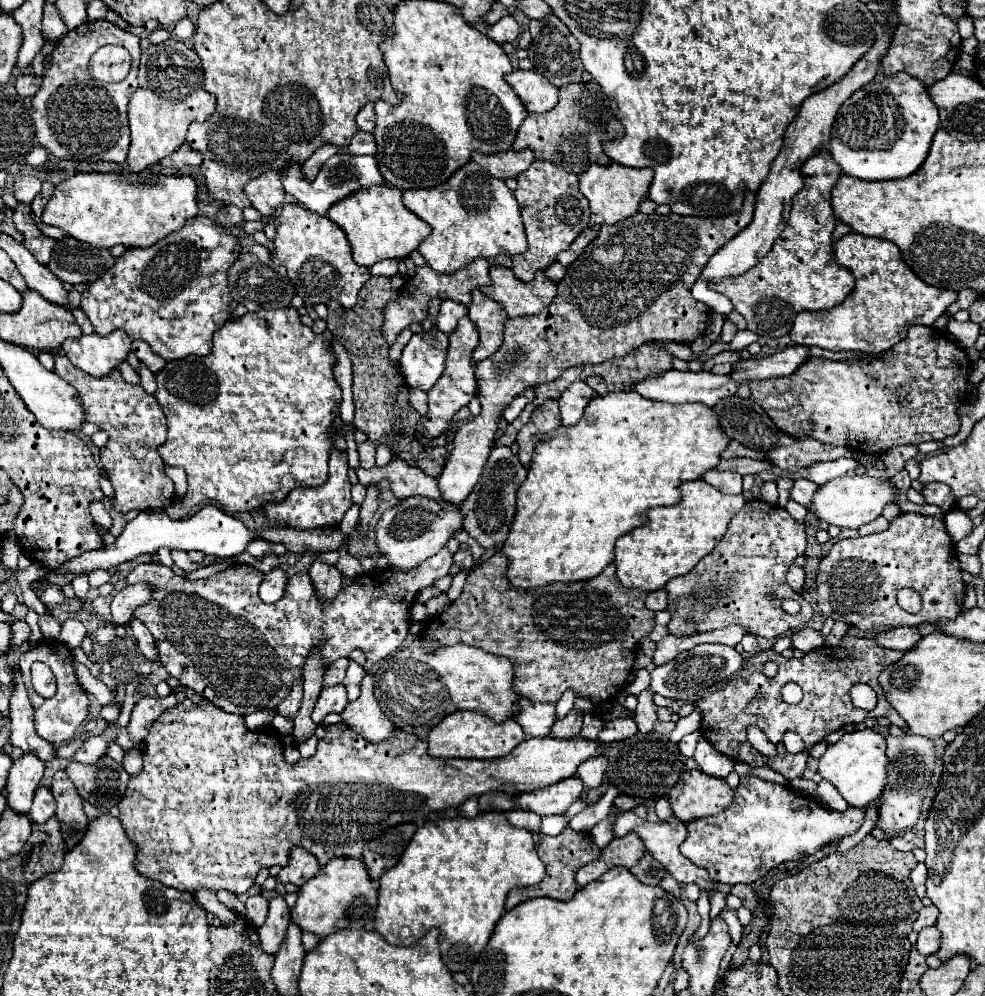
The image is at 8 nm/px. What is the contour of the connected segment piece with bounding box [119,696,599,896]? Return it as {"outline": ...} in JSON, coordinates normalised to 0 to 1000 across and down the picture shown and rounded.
{"outline":[[[204,699],[204,705],[196,705],[194,701],[184,703],[178,711],[168,713],[153,729],[151,739],[147,739],[147,751],[145,751],[145,773],[137,779],[131,781],[129,787],[129,795],[121,805],[121,823],[127,831],[127,835],[131,837],[131,841],[139,847],[139,873],[151,882],[157,882],[161,886],[165,886],[168,890],[176,890],[180,894],[188,894],[192,898],[198,898],[200,894],[208,892],[214,896],[222,896],[222,894],[230,894],[239,900],[249,898],[257,888],[259,888],[259,880],[263,878],[263,873],[267,869],[289,869],[293,863],[293,853],[297,849],[308,849],[312,855],[316,855],[326,869],[330,869],[336,861],[342,859],[356,859],[356,861],[366,861],[369,857],[369,849],[379,843],[379,839],[385,839],[391,831],[407,827],[407,825],[425,825],[431,823],[438,815],[446,815],[452,811],[462,811],[466,807],[470,807],[472,803],[476,803],[478,799],[488,799],[492,795],[498,793],[513,793],[517,797],[529,797],[529,795],[537,795],[537,793],[545,793],[545,791],[553,791],[557,787],[563,787],[572,781],[584,779],[586,769],[596,763],[598,759],[604,759],[608,755],[606,747],[602,743],[594,743],[594,741],[578,741],[578,743],[563,743],[563,741],[535,741],[531,743],[519,757],[515,757],[513,761],[503,761],[503,763],[486,763],[486,762],[450,762],[440,761],[434,757],[434,747],[429,743],[425,743],[421,737],[413,737],[409,733],[403,733],[401,739],[397,739],[391,745],[385,747],[377,747],[373,743],[369,743],[364,737],[360,737],[358,733],[354,733],[352,727],[338,727],[332,731],[330,739],[328,739],[328,747],[322,747],[322,755],[316,761],[306,761],[299,767],[289,765],[287,761],[287,739],[271,729],[263,735],[253,733],[247,719],[241,717],[230,717],[224,711],[216,709],[212,703],[208,703]]]}

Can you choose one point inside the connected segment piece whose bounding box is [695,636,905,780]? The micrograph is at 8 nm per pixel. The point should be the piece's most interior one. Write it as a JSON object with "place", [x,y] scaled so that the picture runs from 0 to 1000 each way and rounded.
{"place":[839,678]}

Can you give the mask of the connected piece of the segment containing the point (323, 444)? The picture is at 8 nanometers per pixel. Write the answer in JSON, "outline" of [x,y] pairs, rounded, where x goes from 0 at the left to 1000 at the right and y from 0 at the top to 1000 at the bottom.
{"outline":[[[297,307],[283,309],[283,311],[251,313],[245,319],[230,321],[230,325],[216,335],[216,349],[210,357],[190,357],[188,361],[170,363],[168,369],[157,376],[157,382],[159,382],[157,400],[161,402],[172,428],[170,442],[168,446],[161,448],[159,454],[168,466],[188,470],[190,486],[192,486],[190,500],[194,502],[192,506],[196,508],[206,502],[218,502],[235,514],[255,514],[273,502],[287,502],[299,490],[328,486],[332,482],[332,462],[334,462],[334,450],[336,450],[332,444],[332,430],[336,430],[336,426],[340,424],[340,418],[344,416],[344,406],[346,406],[346,390],[340,384],[338,365],[340,365],[340,357],[336,349],[330,345],[330,339],[318,335],[318,331],[306,323],[306,317]]]}

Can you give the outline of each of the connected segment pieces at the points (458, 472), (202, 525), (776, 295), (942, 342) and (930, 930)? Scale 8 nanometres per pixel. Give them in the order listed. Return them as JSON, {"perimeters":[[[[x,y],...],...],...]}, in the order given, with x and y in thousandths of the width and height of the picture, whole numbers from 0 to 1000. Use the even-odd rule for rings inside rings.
{"perimeters":[[[[758,193],[754,211],[736,219],[706,219],[689,215],[671,217],[667,213],[647,213],[622,227],[610,227],[608,237],[576,269],[572,281],[565,283],[565,297],[561,299],[557,309],[541,317],[515,319],[511,345],[501,357],[484,365],[482,378],[486,384],[488,416],[482,418],[478,424],[472,424],[460,440],[460,450],[444,480],[450,502],[466,508],[476,498],[492,470],[511,408],[515,408],[531,390],[541,390],[545,386],[565,382],[576,369],[586,365],[610,365],[614,361],[635,357],[657,341],[685,341],[702,345],[704,341],[714,337],[718,331],[720,309],[702,297],[702,287],[710,279],[720,259],[762,223],[764,205],[766,195]]],[[[208,506],[204,512],[200,512],[196,518],[186,520],[186,522],[174,522],[165,512],[151,512],[151,514],[141,514],[141,518],[133,524],[129,524],[127,532],[123,534],[121,540],[117,540],[115,546],[107,546],[101,552],[92,552],[92,554],[84,554],[80,558],[80,562],[68,562],[66,566],[62,566],[62,570],[50,572],[42,582],[31,584],[31,590],[36,594],[46,592],[48,588],[56,586],[56,588],[66,588],[72,586],[76,578],[80,576],[90,576],[92,572],[98,570],[113,570],[113,568],[121,568],[125,564],[137,562],[141,556],[155,556],[161,550],[184,550],[184,552],[204,552],[206,556],[212,558],[222,558],[222,560],[232,560],[232,558],[241,558],[251,550],[251,544],[261,540],[261,536],[253,534],[249,530],[249,526],[243,520],[237,520],[232,516],[228,516],[226,512],[222,512],[216,506]]],[[[836,151],[815,165],[813,175],[823,175],[823,181],[805,197],[799,227],[781,255],[752,277],[722,281],[718,285],[742,301],[744,309],[756,319],[758,331],[769,337],[797,337],[803,331],[807,315],[813,311],[848,309],[868,287],[866,275],[848,263],[844,249],[844,233],[850,223],[844,209],[844,189],[854,177],[854,169],[846,163],[842,153]]],[[[929,325],[923,329],[923,335],[919,341],[909,345],[905,351],[901,351],[894,357],[878,357],[878,359],[864,359],[856,363],[846,363],[838,359],[821,359],[821,365],[813,365],[805,378],[795,378],[795,380],[781,380],[781,382],[762,382],[762,400],[781,416],[781,420],[789,426],[791,432],[805,436],[805,438],[823,438],[836,446],[846,446],[846,448],[862,448],[870,454],[880,454],[880,456],[896,456],[907,448],[917,448],[917,446],[935,446],[941,442],[957,442],[961,438],[970,438],[974,434],[974,418],[972,410],[978,402],[978,392],[982,388],[984,380],[984,359],[980,357],[980,351],[974,349],[972,343],[963,339],[959,333],[951,333],[949,329],[937,329],[937,325]]],[[[941,930],[933,936],[933,944],[931,944],[931,954],[937,958],[937,960],[943,960],[943,958],[949,958],[953,954],[953,948],[955,948],[955,936],[951,934],[951,930]]]]}

